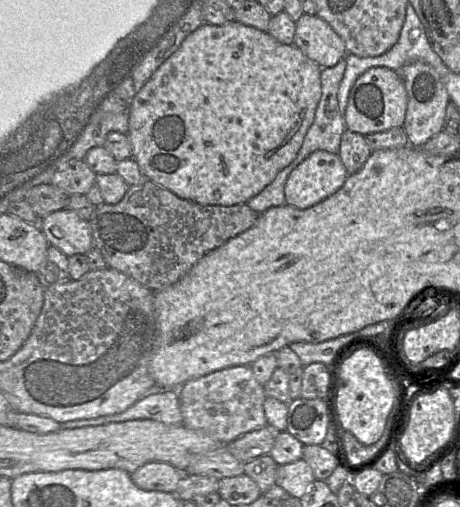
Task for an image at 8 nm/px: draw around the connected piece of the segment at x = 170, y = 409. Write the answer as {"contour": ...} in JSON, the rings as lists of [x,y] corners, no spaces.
{"contour":[[[154,386],[146,395],[119,414],[94,419],[73,420],[59,424],[60,429],[76,429],[136,419],[150,419],[168,425],[183,424],[177,389],[162,389]]]}

